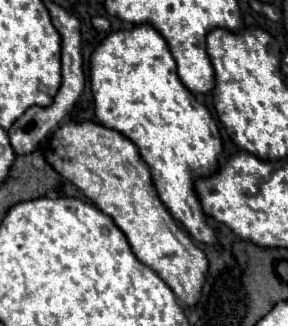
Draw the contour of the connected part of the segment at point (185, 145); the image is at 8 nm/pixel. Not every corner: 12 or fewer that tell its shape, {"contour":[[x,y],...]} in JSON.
{"contour":[[147,23],[89,61],[99,123],[137,145],[159,199],[217,241],[193,177],[219,129]]}

